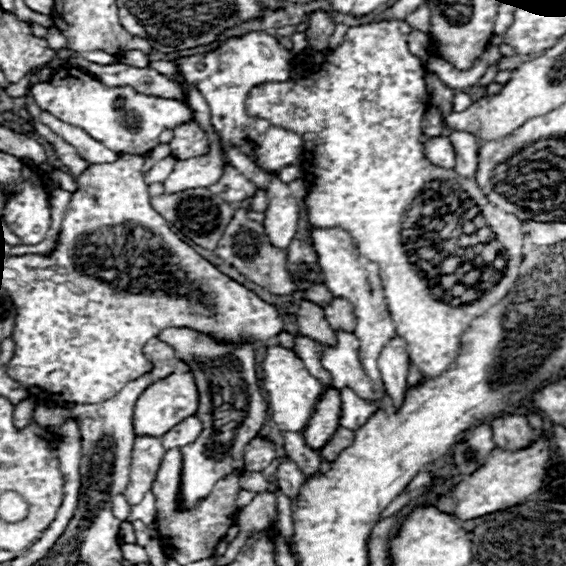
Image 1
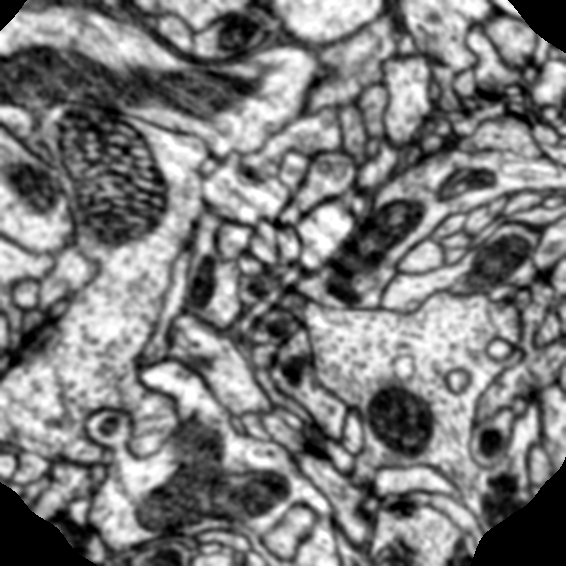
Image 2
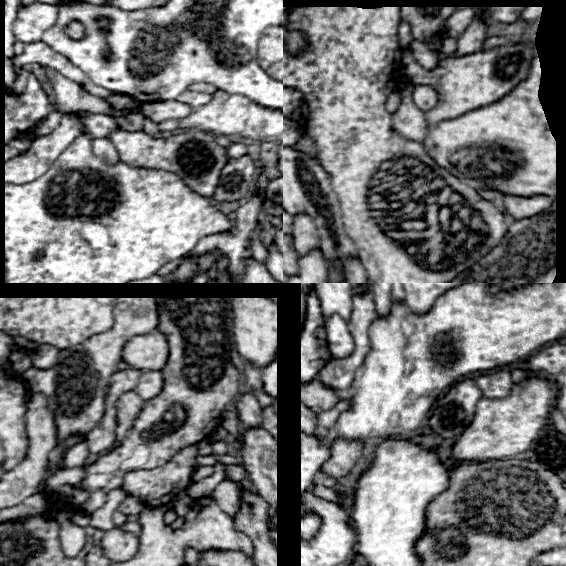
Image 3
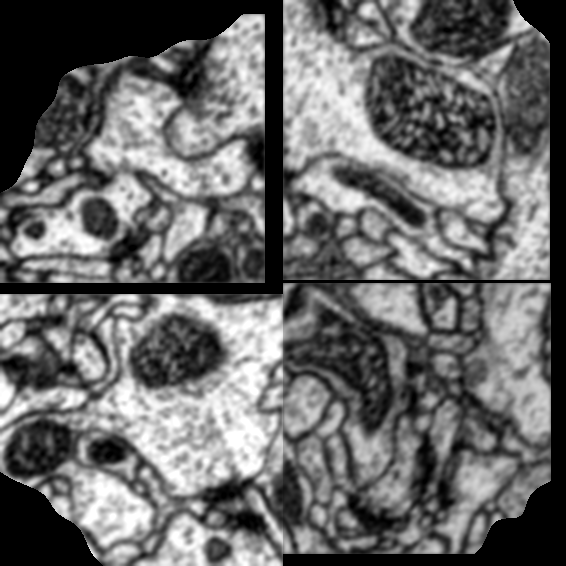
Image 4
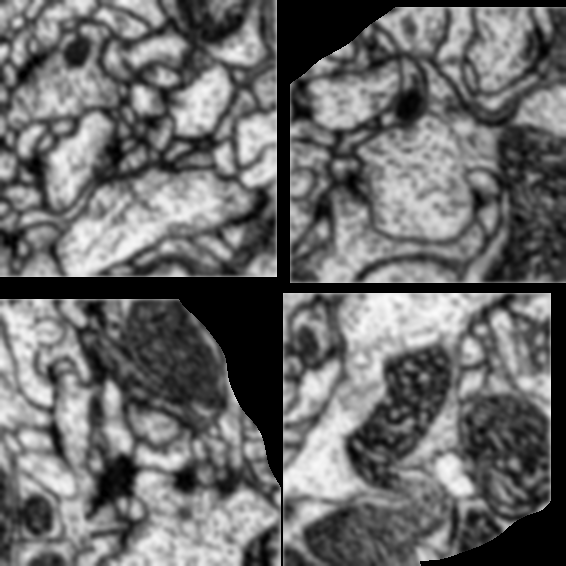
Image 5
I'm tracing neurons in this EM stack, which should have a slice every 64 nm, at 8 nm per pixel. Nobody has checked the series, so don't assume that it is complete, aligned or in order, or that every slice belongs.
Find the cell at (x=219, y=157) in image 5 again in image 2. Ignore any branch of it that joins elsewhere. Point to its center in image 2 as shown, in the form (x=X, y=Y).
(x=294, y=165)

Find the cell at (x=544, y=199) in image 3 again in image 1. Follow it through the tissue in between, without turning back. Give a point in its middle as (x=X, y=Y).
(x=543, y=234)

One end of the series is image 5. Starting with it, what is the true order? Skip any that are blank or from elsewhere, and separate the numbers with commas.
5, 1, 4, 3, 2

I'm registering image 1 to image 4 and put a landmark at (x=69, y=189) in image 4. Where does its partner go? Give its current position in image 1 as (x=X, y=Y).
(x=127, y=79)

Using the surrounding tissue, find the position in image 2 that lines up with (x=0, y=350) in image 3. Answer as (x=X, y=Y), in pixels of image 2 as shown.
(x=531, y=318)

